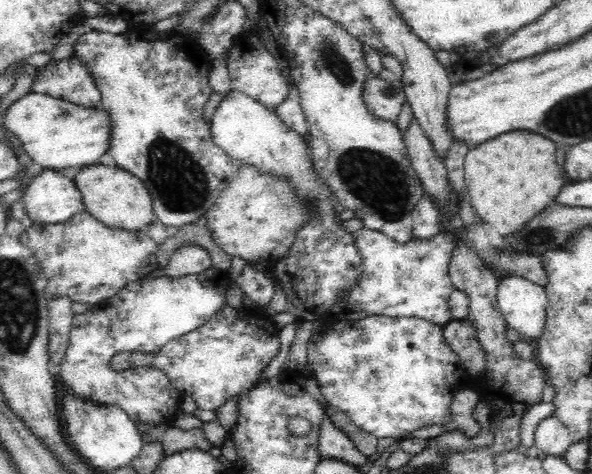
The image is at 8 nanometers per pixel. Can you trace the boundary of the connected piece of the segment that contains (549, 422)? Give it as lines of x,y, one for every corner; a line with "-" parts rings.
557,417
543,419
535,431
534,445
543,455
563,457
574,443
566,426

